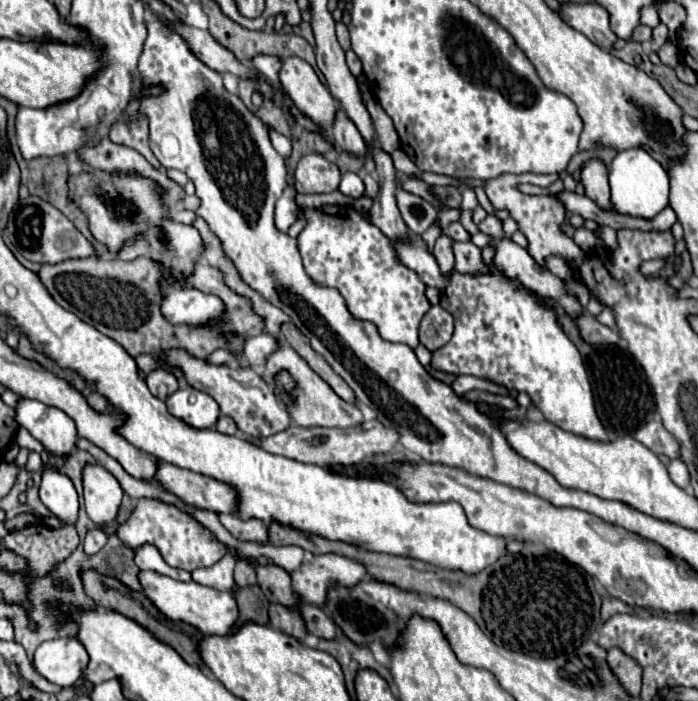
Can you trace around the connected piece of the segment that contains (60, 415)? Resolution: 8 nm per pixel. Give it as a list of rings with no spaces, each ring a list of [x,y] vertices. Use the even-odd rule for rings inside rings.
[[[19,398],[15,406],[15,422],[27,428],[49,452],[61,456],[75,450],[75,422],[59,408],[45,406],[39,400]]]

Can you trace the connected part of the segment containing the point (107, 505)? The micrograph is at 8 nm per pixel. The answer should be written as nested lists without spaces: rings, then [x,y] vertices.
[[[95,462],[85,464],[83,468],[83,498],[89,518],[97,526],[103,526],[117,518],[123,490],[115,476],[105,466]]]

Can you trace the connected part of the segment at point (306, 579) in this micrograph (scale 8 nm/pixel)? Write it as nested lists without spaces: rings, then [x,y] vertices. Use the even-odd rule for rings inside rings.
[[[327,554],[315,556],[309,562],[303,562],[299,570],[291,572],[295,592],[309,604],[323,606],[327,588],[335,584],[355,586],[357,582],[367,578],[365,564],[341,556],[341,554]]]

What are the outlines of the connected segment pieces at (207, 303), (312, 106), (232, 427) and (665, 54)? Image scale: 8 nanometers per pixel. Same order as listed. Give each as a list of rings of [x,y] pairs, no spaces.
[[[163,282],[161,312],[171,324],[205,324],[221,316],[223,302],[217,296],[193,288],[177,290],[169,282]]]
[[[297,56],[281,58],[279,82],[305,116],[323,128],[331,126],[337,100],[331,96],[327,86],[319,82],[315,70],[305,60]]]
[[[220,417],[217,421],[216,429],[227,435],[234,435],[238,431],[235,422],[229,417]]]
[[[669,40],[662,46],[661,55],[659,54],[661,62],[671,68],[676,68],[679,64],[679,49]]]

